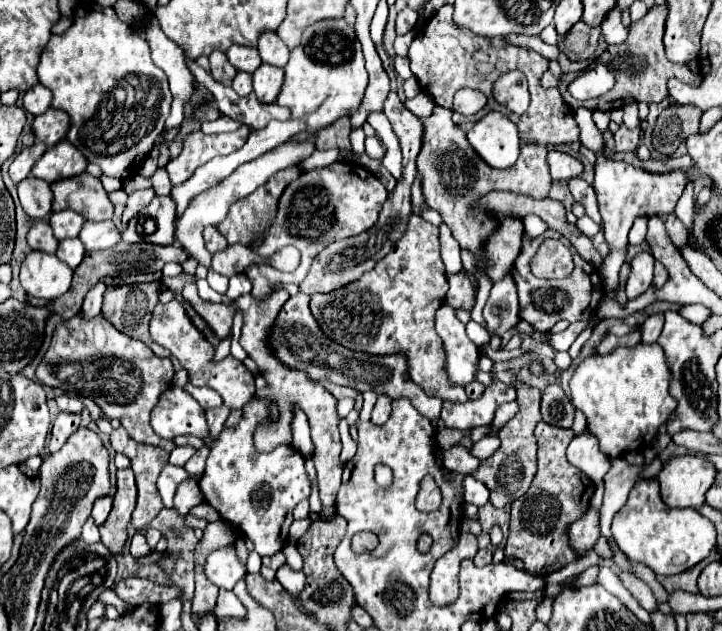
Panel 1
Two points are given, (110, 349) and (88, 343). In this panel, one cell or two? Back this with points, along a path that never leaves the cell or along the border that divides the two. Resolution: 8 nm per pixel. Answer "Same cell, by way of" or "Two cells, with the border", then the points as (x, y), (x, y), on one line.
Same cell, by way of (98, 350)

